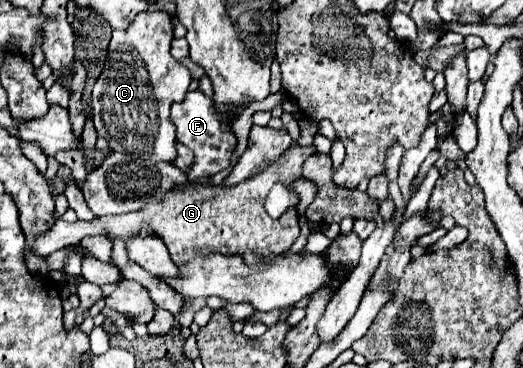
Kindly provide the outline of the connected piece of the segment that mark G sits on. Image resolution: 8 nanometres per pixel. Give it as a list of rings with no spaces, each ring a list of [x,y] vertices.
[[[289,148],[277,162],[273,162],[265,172],[259,176],[225,188],[225,186],[211,186],[207,178],[199,182],[191,182],[183,190],[171,190],[165,194],[165,200],[157,200],[147,204],[139,212],[119,214],[119,216],[95,216],[93,220],[77,220],[77,222],[65,222],[57,220],[55,226],[39,236],[35,240],[33,252],[41,256],[49,256],[57,250],[63,250],[67,246],[77,246],[85,236],[111,236],[121,240],[131,240],[131,236],[159,236],[165,240],[165,246],[169,248],[171,260],[177,266],[183,266],[187,260],[193,260],[195,256],[209,256],[211,252],[223,252],[223,256],[243,256],[247,264],[257,264],[257,260],[263,260],[263,256],[279,256],[279,252],[285,252],[299,236],[299,214],[297,206],[287,208],[287,212],[275,220],[267,216],[263,204],[265,196],[271,190],[273,184],[283,184],[285,188],[291,188],[291,192],[297,196],[293,184],[301,178],[303,162],[307,156],[311,156],[315,148]]]

